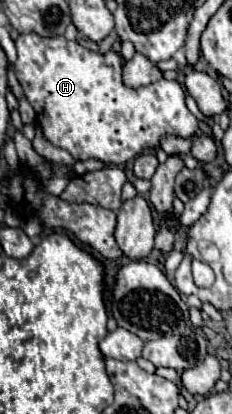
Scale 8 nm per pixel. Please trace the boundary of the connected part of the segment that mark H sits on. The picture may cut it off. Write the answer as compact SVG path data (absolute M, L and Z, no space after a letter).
M26 33L16 39L18 61L16 77L24 89L28 103L36 111L36 123L42 135L56 147L66 149L76 161L100 159L102 163L126 163L144 151L160 147L160 137L194 137L198 133L198 119L188 111L184 103L184 89L178 81L160 79L156 83L132 89L122 81L122 57L116 51L98 53L82 47L78 41L58 37L40 37L38 33Z

